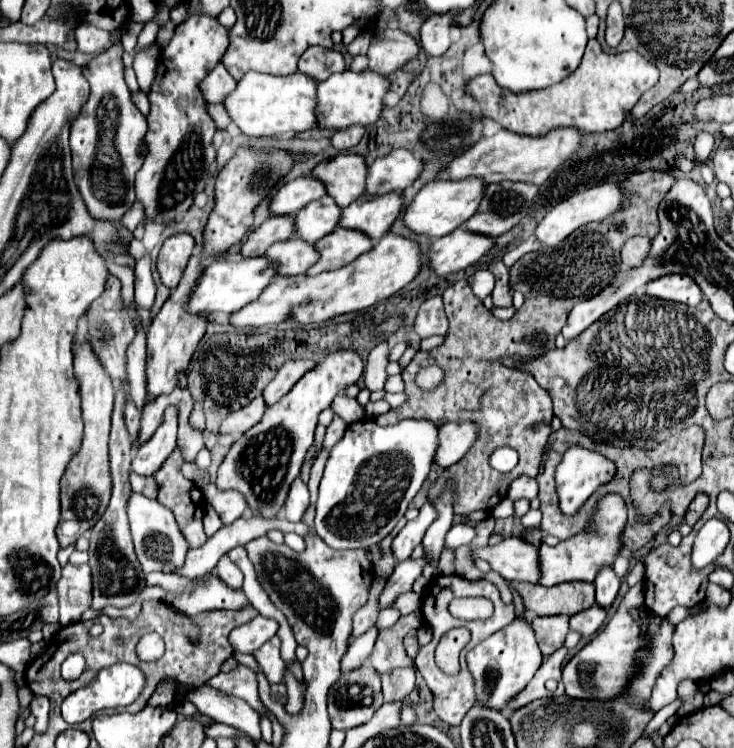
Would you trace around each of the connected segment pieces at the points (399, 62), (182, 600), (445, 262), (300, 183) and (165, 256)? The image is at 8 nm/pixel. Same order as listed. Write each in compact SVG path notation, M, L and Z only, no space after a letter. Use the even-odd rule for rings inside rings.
M384 30L384 34L376 34L372 38L368 58L370 68L388 76L400 68L404 68L414 56L418 56L418 42L402 32L402 30Z
M204 574L196 578L192 590L182 592L178 596L168 594L168 602L184 612L184 614L198 614L208 608L226 608L226 610L240 610L249 603L242 590L234 590L224 584L216 574Z
M464 228L454 230L448 236L436 238L430 246L430 266L438 276L466 270L482 256L486 256L496 244L494 236L470 232Z
M314 176L296 178L292 182L286 182L278 190L274 200L270 202L270 210L272 210L272 214L294 214L302 206L306 206L312 200L322 198L326 194L328 194L326 186L318 178L314 178Z
M176 234L166 238L158 254L158 272L164 286L172 290L178 286L184 266L192 254L192 248L194 248L194 238L190 234Z

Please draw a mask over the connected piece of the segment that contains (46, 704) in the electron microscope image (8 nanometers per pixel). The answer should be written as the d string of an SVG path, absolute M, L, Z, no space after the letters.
M34 696L30 702L32 714L36 716L36 732L44 732L48 726L48 710L50 710L50 700L46 696Z

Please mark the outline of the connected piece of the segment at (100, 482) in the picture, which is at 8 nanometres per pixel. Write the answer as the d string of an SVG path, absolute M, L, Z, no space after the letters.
M82 344L74 348L74 374L80 384L78 394L82 400L82 420L84 420L84 440L76 456L68 462L68 468L60 482L60 502L62 502L62 518L56 528L56 536L62 548L74 544L86 530L90 530L104 514L112 490L112 482L108 478L108 434L110 434L110 414L114 404L114 386L104 368L92 358L92 348Z

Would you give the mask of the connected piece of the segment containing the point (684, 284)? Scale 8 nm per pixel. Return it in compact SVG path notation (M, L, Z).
M666 274L648 284L646 290L650 296L682 302L688 306L696 306L702 300L700 286L686 274Z

